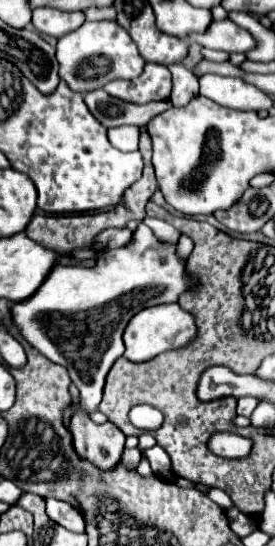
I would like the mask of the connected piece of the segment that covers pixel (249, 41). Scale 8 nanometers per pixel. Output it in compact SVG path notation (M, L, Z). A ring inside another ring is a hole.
M229 19L213 21L203 35L191 35L191 41L197 41L207 49L227 53L247 53L257 47L257 39L247 29L237 27Z

